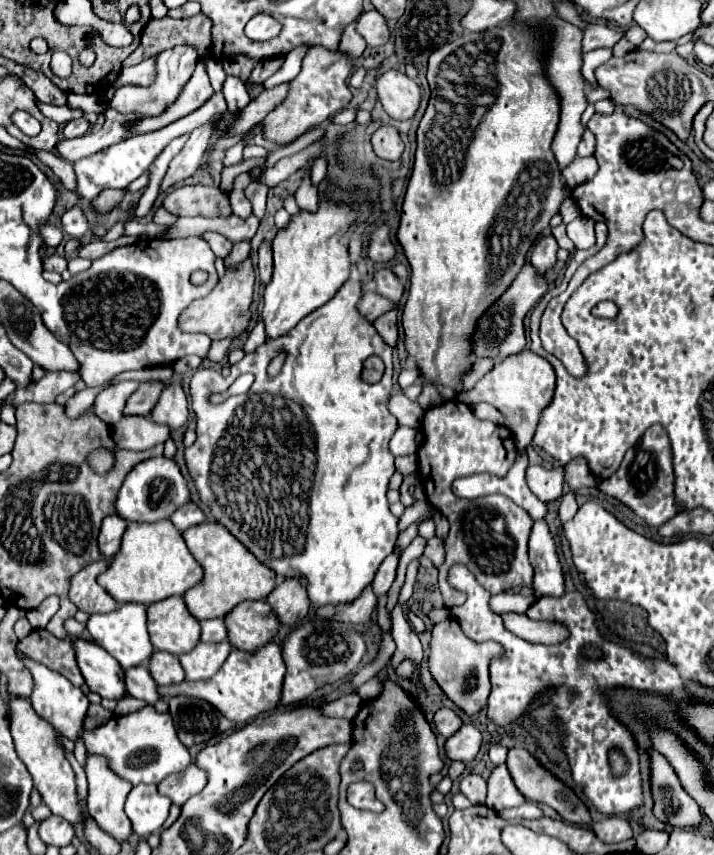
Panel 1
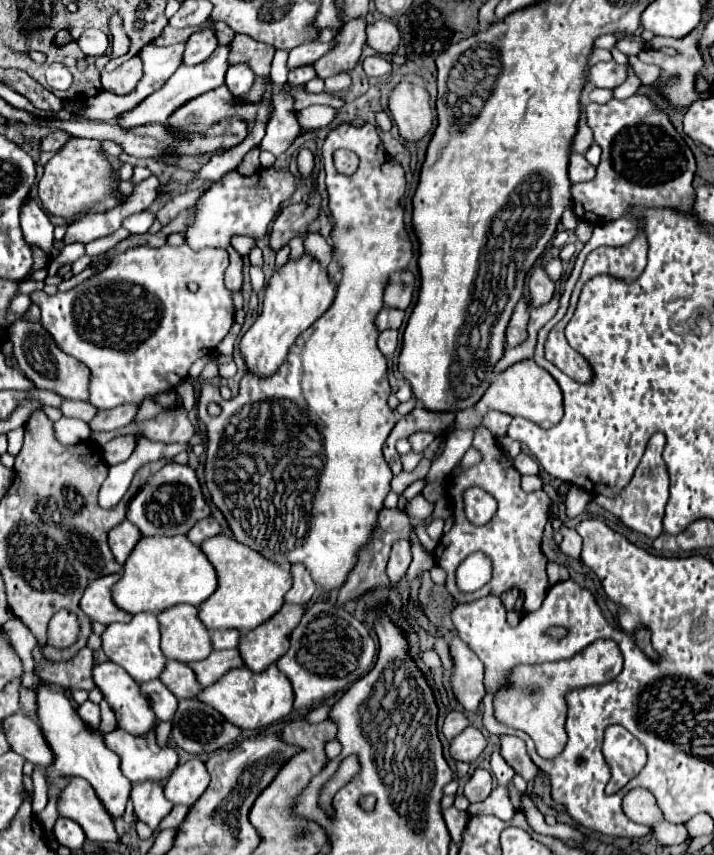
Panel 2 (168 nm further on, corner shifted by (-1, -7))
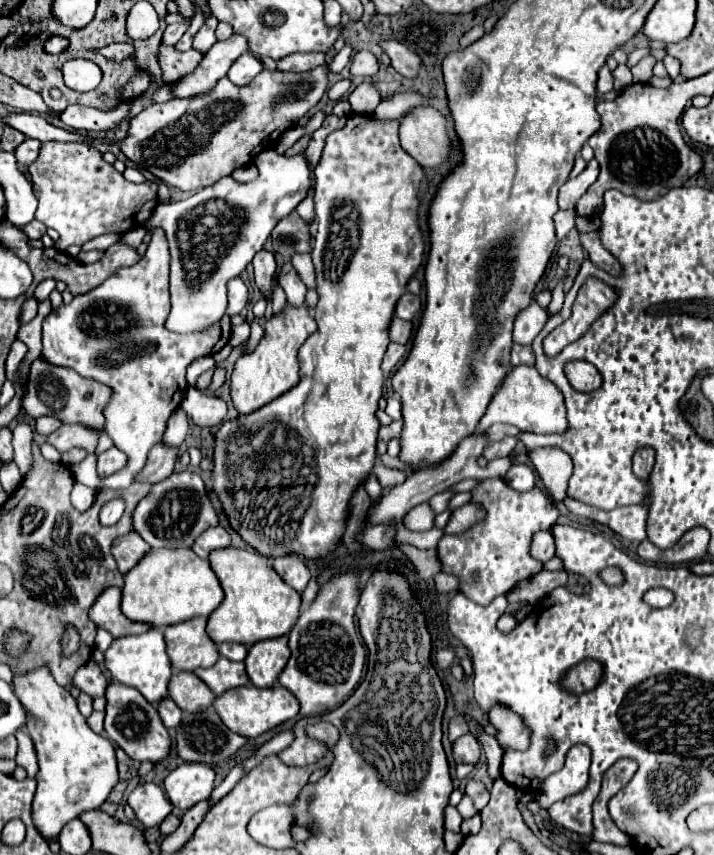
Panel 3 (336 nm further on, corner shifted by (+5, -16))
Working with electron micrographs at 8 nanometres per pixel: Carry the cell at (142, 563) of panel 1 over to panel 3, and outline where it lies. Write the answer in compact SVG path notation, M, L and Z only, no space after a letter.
M191 548L151 550L131 572L125 574L123 614L135 622L171 626L197 616L209 616L223 598L223 588L209 562L199 558Z

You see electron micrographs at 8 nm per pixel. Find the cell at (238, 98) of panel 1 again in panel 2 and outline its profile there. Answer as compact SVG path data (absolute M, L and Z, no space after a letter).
M243 63L239 65L231 65L227 69L227 77L225 77L225 83L227 83L227 89L231 91L231 95L243 95L251 85L253 85L253 79L255 75L251 73L251 69Z

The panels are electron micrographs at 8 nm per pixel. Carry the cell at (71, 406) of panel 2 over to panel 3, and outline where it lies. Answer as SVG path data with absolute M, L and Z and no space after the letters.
M43 416L43 418L35 420L33 430L37 430L37 434L41 434L41 436L47 436L47 434L55 432L55 428L59 428L59 426L61 426L59 420L55 420L53 416Z

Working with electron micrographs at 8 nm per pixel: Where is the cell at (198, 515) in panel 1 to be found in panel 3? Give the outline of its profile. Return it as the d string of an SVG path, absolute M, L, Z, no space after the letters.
M215 526L203 532L203 536L199 536L199 540L193 546L193 552L203 560L207 560L213 550L229 548L229 546L231 546L231 534L223 526Z

